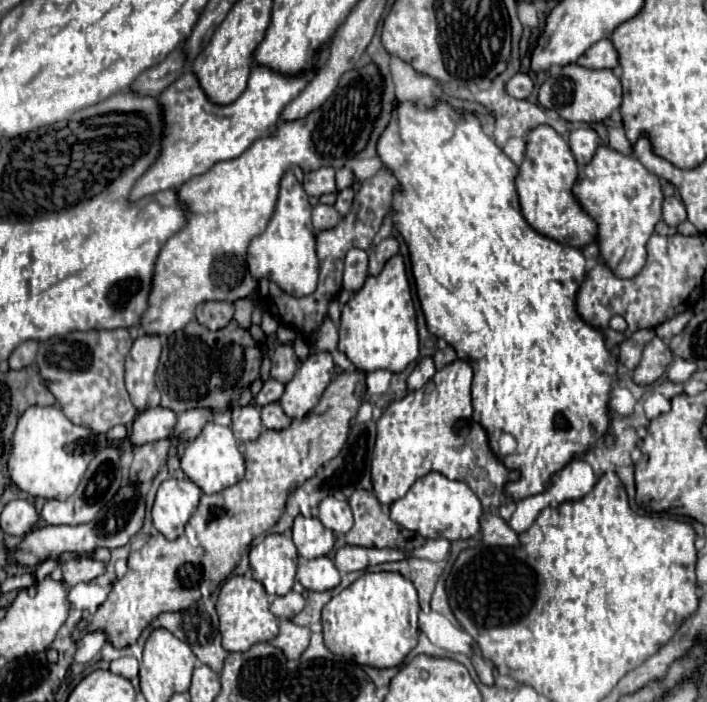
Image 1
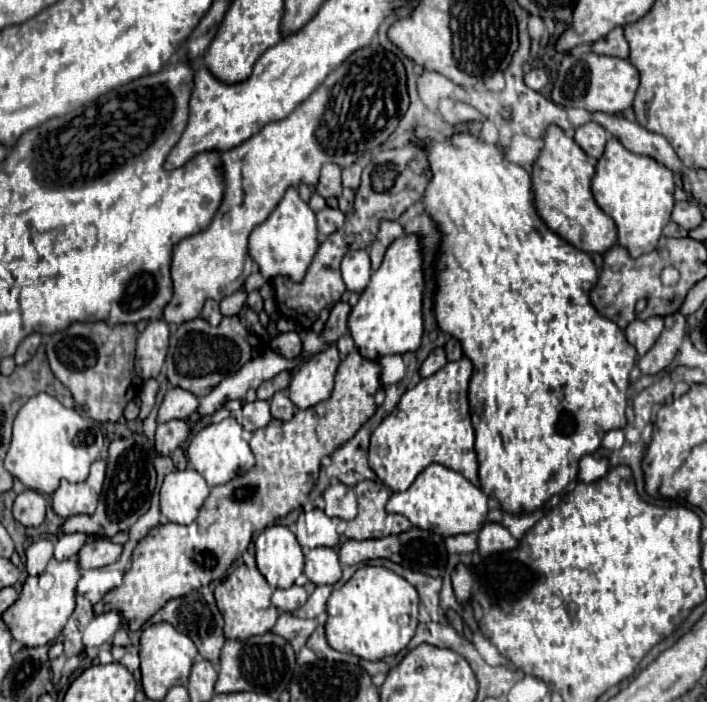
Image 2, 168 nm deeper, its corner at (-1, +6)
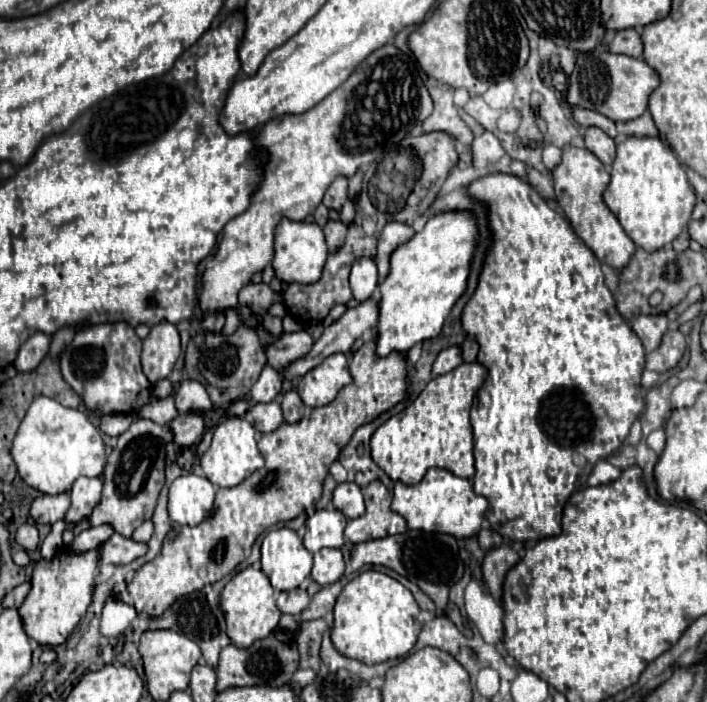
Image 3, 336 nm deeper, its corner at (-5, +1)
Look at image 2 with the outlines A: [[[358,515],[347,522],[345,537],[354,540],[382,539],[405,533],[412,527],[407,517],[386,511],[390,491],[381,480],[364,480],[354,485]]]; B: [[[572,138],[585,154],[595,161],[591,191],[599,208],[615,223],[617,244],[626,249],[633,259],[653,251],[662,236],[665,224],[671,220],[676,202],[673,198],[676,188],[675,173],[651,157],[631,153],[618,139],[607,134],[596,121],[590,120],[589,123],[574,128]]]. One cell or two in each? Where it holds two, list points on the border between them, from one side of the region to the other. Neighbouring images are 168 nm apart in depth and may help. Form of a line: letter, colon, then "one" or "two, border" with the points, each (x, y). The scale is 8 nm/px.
A: one
B: two, border (610, 136), (604, 144), (603, 151), (595, 161)

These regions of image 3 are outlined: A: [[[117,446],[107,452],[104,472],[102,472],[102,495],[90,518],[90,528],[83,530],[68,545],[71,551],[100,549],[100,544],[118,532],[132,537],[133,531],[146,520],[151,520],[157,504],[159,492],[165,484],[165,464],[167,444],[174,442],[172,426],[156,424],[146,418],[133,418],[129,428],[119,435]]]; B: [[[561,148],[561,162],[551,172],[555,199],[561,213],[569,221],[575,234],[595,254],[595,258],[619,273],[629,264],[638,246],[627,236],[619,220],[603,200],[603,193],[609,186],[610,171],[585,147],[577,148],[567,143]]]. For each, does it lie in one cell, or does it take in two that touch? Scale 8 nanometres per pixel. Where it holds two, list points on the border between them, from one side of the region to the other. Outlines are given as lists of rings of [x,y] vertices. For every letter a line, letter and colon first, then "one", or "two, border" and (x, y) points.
A: two, border (91, 527), (101, 523), (108, 523), (115, 531)
B: one

